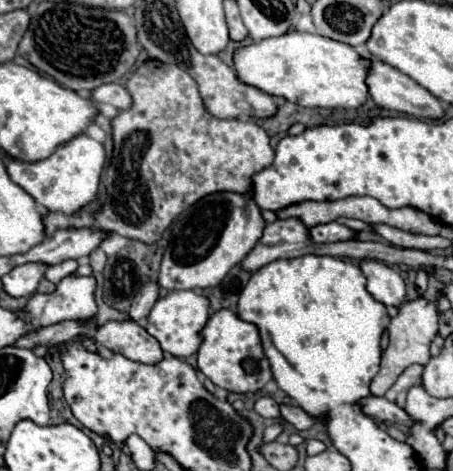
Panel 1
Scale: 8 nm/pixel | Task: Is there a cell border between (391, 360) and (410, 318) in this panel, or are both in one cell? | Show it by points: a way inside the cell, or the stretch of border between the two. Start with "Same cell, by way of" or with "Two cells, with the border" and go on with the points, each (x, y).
Same cell, by way of (409, 349)

